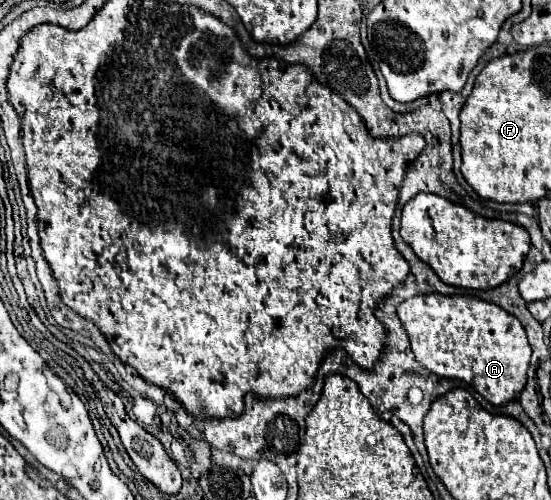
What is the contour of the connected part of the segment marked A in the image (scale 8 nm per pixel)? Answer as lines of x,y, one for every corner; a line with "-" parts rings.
419,294
397,306
415,358
433,374
471,384
493,406
507,404
525,388
531,346
521,322
501,306
475,296

